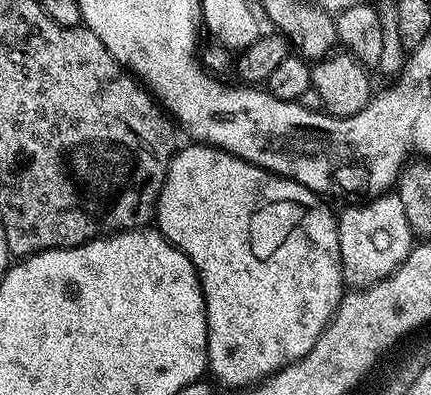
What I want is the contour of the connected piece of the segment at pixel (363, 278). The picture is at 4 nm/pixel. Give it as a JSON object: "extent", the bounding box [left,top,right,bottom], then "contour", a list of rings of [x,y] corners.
{"extent":[337,193,415,288],"contour":[[[396,193],[370,197],[362,206],[349,206],[337,219],[341,271],[346,287],[364,288],[391,276],[413,251],[415,236],[407,224],[407,214]]]}

